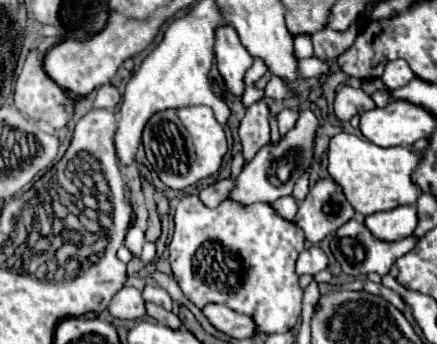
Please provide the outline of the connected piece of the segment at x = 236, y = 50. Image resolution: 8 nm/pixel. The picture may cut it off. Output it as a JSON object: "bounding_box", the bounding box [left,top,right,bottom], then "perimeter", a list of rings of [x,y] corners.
{"bounding_box":[216,26,252,96],"perimeter":[[[222,26],[216,32],[216,64],[220,78],[232,96],[242,96],[246,86],[244,86],[244,74],[252,66],[252,56],[250,52],[242,46],[236,30],[232,26]]]}

